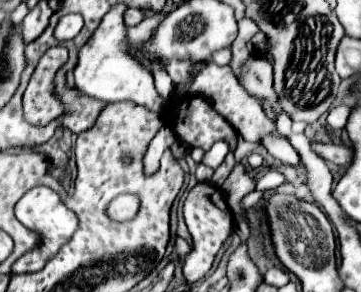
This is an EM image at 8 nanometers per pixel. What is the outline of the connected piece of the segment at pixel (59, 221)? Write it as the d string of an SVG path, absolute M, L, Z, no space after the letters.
M50 187L30 189L16 203L16 209L18 209L18 219L40 236L40 244L30 251L30 257L36 257L36 271L39 271L46 265L47 260L56 255L58 249L74 235L74 231L78 229L78 217L68 207L64 207L58 193L52 191Z

